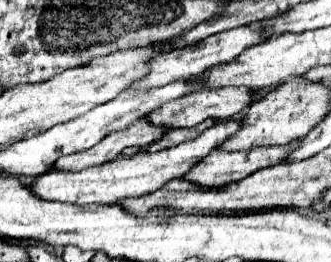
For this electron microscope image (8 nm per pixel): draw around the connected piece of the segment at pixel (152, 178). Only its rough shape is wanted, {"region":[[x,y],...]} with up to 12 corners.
{"region":[[224,120],[198,138],[80,172],[52,170],[42,200],[116,204],[186,174],[238,132]]}

